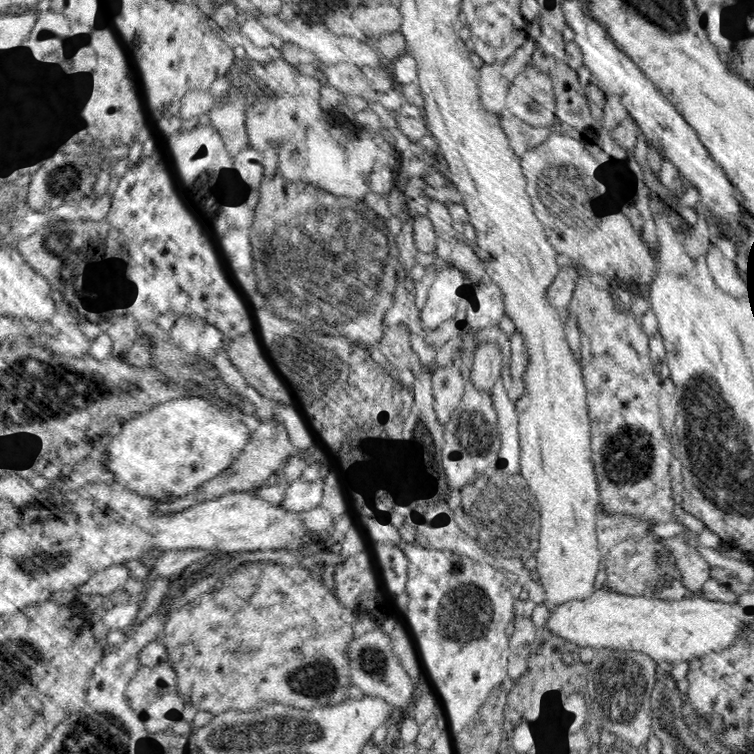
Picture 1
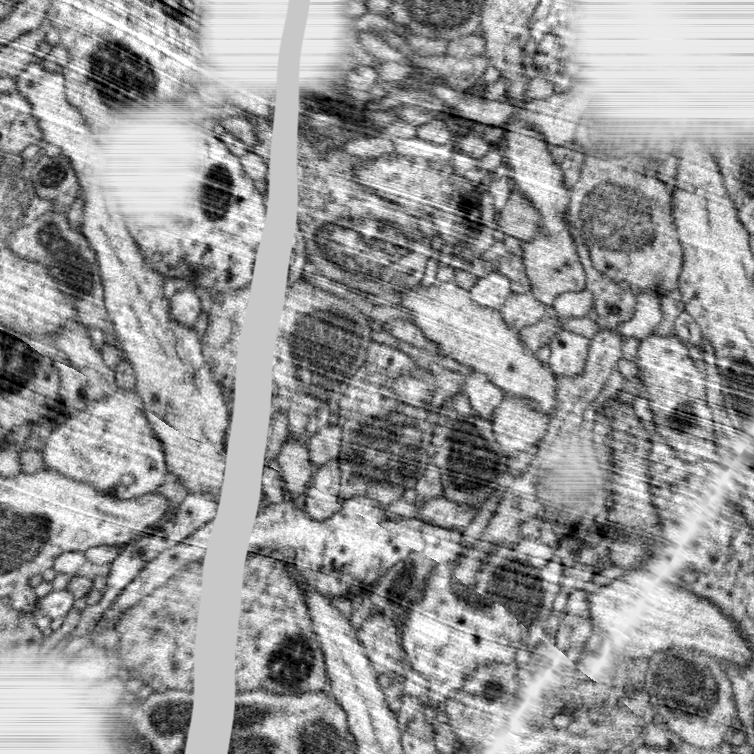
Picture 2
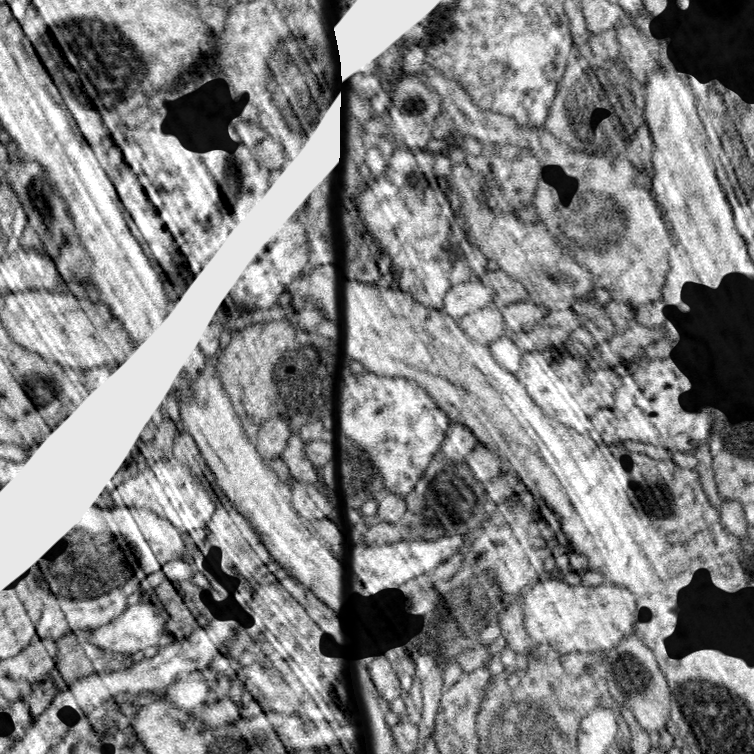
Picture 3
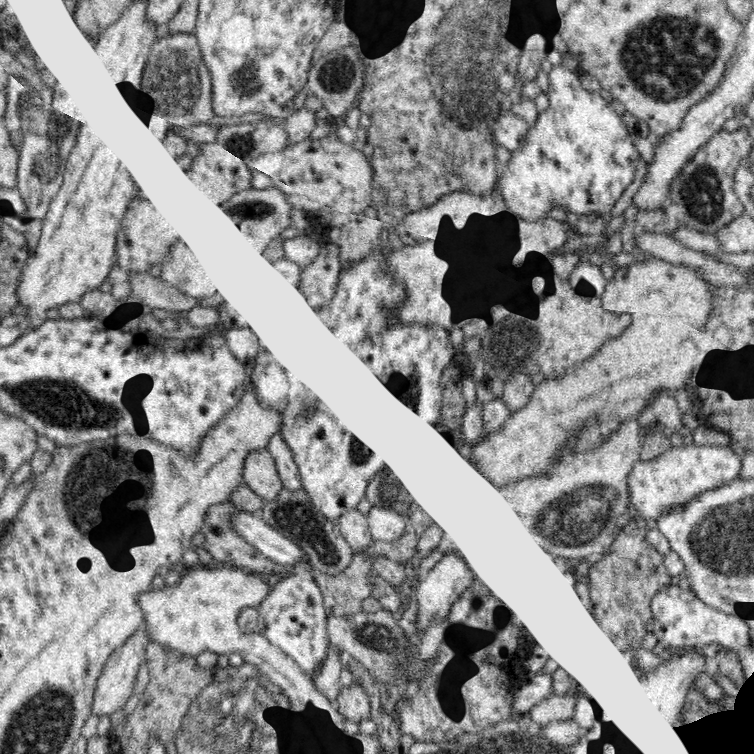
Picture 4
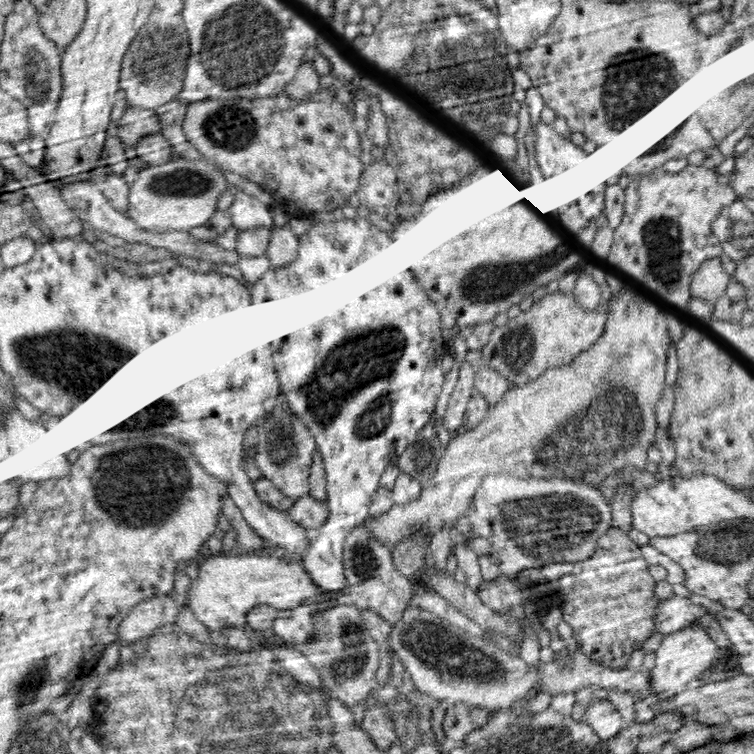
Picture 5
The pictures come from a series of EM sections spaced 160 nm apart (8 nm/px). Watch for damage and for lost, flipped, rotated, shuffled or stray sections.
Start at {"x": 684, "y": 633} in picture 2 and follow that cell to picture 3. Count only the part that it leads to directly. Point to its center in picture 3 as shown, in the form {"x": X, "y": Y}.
{"x": 574, "y": 619}

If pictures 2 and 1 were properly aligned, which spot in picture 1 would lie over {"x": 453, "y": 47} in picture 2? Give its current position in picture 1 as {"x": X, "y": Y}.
{"x": 377, "y": 5}

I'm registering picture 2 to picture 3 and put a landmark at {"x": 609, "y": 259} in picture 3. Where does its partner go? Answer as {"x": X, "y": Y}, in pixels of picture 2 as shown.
{"x": 628, "y": 246}

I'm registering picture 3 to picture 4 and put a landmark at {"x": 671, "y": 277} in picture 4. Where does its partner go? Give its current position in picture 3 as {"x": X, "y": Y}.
{"x": 88, "y": 314}

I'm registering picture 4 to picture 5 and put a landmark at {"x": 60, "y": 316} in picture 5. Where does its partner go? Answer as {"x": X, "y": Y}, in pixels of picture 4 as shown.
{"x": 62, "y": 367}

